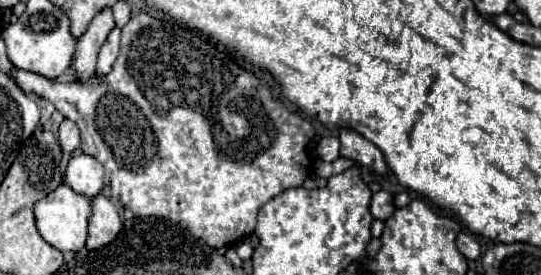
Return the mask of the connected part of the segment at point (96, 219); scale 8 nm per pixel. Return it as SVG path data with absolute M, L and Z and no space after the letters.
M96 195L90 201L92 213L88 219L88 241L86 247L98 249L104 247L106 243L114 241L118 231L122 229L122 221L118 215L118 209L114 207L114 203L106 197L106 195Z

